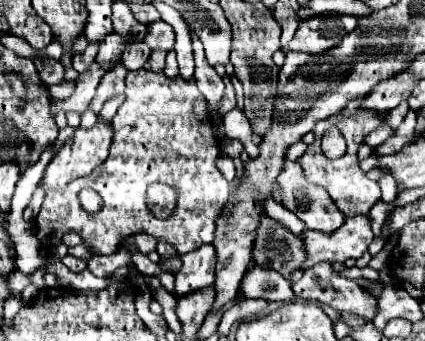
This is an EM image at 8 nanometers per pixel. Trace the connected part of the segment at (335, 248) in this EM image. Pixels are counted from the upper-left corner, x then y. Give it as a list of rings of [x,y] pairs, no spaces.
[[[368,216],[346,218],[344,224],[332,234],[304,230],[298,238],[306,250],[306,260],[300,270],[306,270],[318,262],[346,262],[348,258],[360,258],[372,242],[372,230]]]

